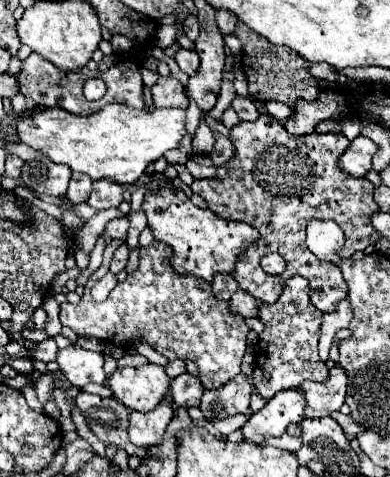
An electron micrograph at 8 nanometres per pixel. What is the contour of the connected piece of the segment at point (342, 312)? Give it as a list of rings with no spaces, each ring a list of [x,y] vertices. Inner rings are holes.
[[[344,299],[334,313],[326,313],[322,321],[322,337],[318,343],[320,359],[328,359],[328,351],[332,347],[332,341],[340,329],[346,329],[352,319],[352,307],[348,305],[348,299]]]

